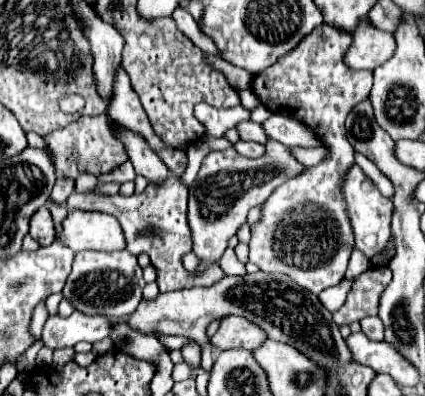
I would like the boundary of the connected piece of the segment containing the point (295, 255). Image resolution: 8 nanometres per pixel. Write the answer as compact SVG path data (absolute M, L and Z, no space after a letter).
M323 24L315 28L311 34L307 34L307 38L303 38L303 42L299 42L299 46L291 50L291 54L285 54L283 58L279 58L279 62L269 66L261 74L253 76L251 82L251 90L267 110L271 110L273 114L291 116L293 120L301 122L327 148L327 158L323 158L317 166L297 174L295 178L289 178L269 196L269 200L263 204L263 212L261 212L263 218L259 224L251 228L251 240L249 240L249 262L257 264L263 272L283 272L291 276L305 290L311 290L313 294L319 294L321 290L335 286L343 280L349 254L353 250L353 230L345 214L345 204L339 198L339 182L347 172L347 166L353 164L353 154L355 154L355 150L347 142L345 118L357 102L369 96L373 74L367 70L355 72L343 64L343 54L347 52L349 46L351 46L351 34L343 34L341 30Z

